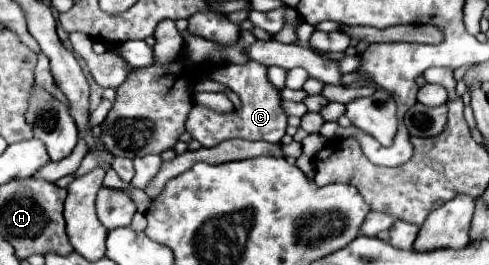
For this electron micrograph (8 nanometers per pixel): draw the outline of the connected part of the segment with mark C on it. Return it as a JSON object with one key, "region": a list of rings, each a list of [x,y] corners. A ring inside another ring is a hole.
{"region":[[[254,61],[242,63],[242,65],[230,63],[230,65],[224,65],[220,69],[214,69],[212,81],[218,81],[226,87],[232,87],[232,91],[240,97],[242,105],[240,105],[240,109],[234,109],[230,113],[218,113],[218,111],[210,110],[200,103],[194,103],[194,109],[192,109],[185,124],[185,129],[192,135],[192,139],[200,141],[202,147],[214,147],[220,141],[234,139],[234,137],[248,139],[248,141],[256,141],[256,139],[280,141],[282,139],[282,135],[286,133],[286,129],[282,131],[282,123],[286,123],[288,117],[280,107],[278,89],[272,87],[270,81],[266,79],[264,65],[254,63]]]}

